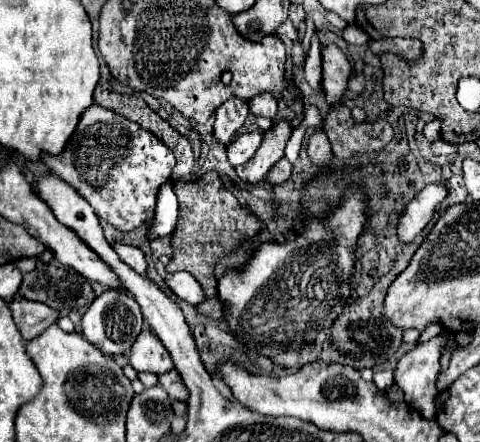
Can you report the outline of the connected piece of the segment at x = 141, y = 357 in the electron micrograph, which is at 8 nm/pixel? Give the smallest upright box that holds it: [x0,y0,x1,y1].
[128,327,174,375]

